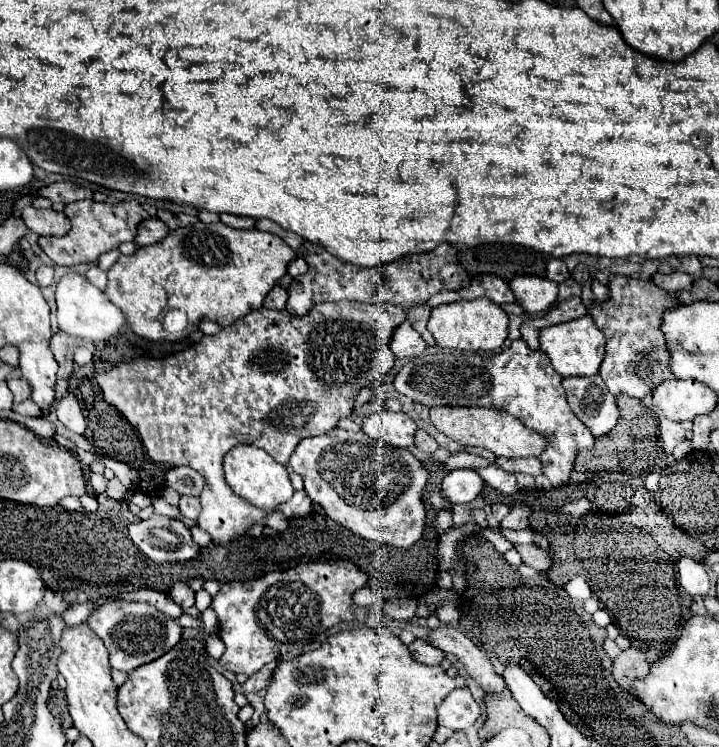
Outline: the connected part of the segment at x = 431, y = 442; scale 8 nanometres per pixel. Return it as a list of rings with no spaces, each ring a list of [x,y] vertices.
[[[417,429],[417,433],[415,433],[415,447],[421,449],[421,451],[425,451],[425,453],[433,453],[439,445],[437,445],[437,441],[427,431]]]

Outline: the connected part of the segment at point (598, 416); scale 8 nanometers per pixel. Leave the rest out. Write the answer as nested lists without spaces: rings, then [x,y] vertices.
[[[591,375],[591,377],[567,377],[567,379],[563,379],[563,387],[567,391],[569,407],[591,429],[593,437],[601,437],[601,435],[609,433],[617,425],[619,411],[617,411],[617,405],[615,405],[615,397],[607,391],[607,385],[603,383],[603,379],[599,375]]]

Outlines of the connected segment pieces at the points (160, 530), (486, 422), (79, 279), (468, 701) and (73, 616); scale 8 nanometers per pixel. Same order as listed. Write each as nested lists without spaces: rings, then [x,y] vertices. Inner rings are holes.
[[[153,513],[145,521],[137,521],[129,525],[129,537],[133,543],[155,563],[173,563],[173,561],[187,561],[199,553],[199,545],[193,543],[190,529],[180,520],[163,517]]]
[[[435,407],[431,409],[431,423],[451,437],[453,441],[465,447],[483,447],[493,451],[497,457],[519,459],[519,457],[539,457],[547,445],[545,437],[537,431],[525,427],[513,415],[499,409],[483,409],[483,407]]]
[[[67,273],[57,283],[57,321],[61,331],[87,341],[105,341],[121,333],[125,327],[121,309],[117,309],[101,289],[97,289],[85,275],[79,273]]]
[[[453,689],[437,709],[437,721],[443,727],[449,727],[453,731],[465,731],[471,727],[481,715],[479,703],[471,697],[469,689]]]
[[[81,603],[81,605],[73,605],[71,609],[67,609],[63,613],[63,619],[67,625],[79,625],[79,623],[87,623],[89,613],[95,609],[95,603]]]

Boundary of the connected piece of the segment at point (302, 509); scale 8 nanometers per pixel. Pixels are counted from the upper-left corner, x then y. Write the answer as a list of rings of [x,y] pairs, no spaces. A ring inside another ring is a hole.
[[[304,490],[295,491],[293,499],[281,505],[281,513],[287,517],[303,517],[311,511],[311,499]]]

